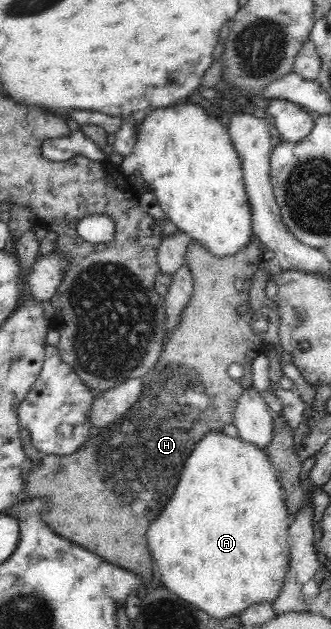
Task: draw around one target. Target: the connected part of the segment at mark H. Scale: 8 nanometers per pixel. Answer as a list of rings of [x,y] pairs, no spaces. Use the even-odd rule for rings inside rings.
[[[255,236],[240,253],[234,254],[233,257],[217,258],[205,251],[197,241],[192,241],[186,248],[186,264],[191,271],[194,286],[192,299],[185,307],[176,329],[165,340],[164,349],[151,372],[142,376],[145,390],[137,406],[133,406],[133,410],[129,410],[129,414],[125,414],[121,422],[117,421],[113,426],[109,426],[109,430],[105,428],[99,432],[99,436],[90,436],[89,442],[75,454],[43,455],[39,464],[33,466],[31,472],[25,475],[25,492],[22,499],[43,496],[49,500],[51,506],[43,510],[41,520],[47,522],[55,534],[77,542],[79,546],[85,546],[85,550],[93,550],[93,554],[113,566],[135,573],[143,586],[154,578],[151,566],[153,559],[148,550],[148,540],[145,540],[147,528],[157,518],[157,514],[161,514],[167,500],[173,496],[183,464],[195,444],[201,442],[207,434],[221,434],[226,426],[234,425],[237,400],[241,392],[252,384],[253,374],[249,366],[255,358],[251,356],[251,350],[255,346],[255,334],[252,327],[254,314],[248,307],[248,300],[253,275],[262,260],[260,244]],[[233,363],[242,364],[245,368],[244,375],[237,380],[227,373],[227,368]],[[117,456],[131,458],[117,464]]]

